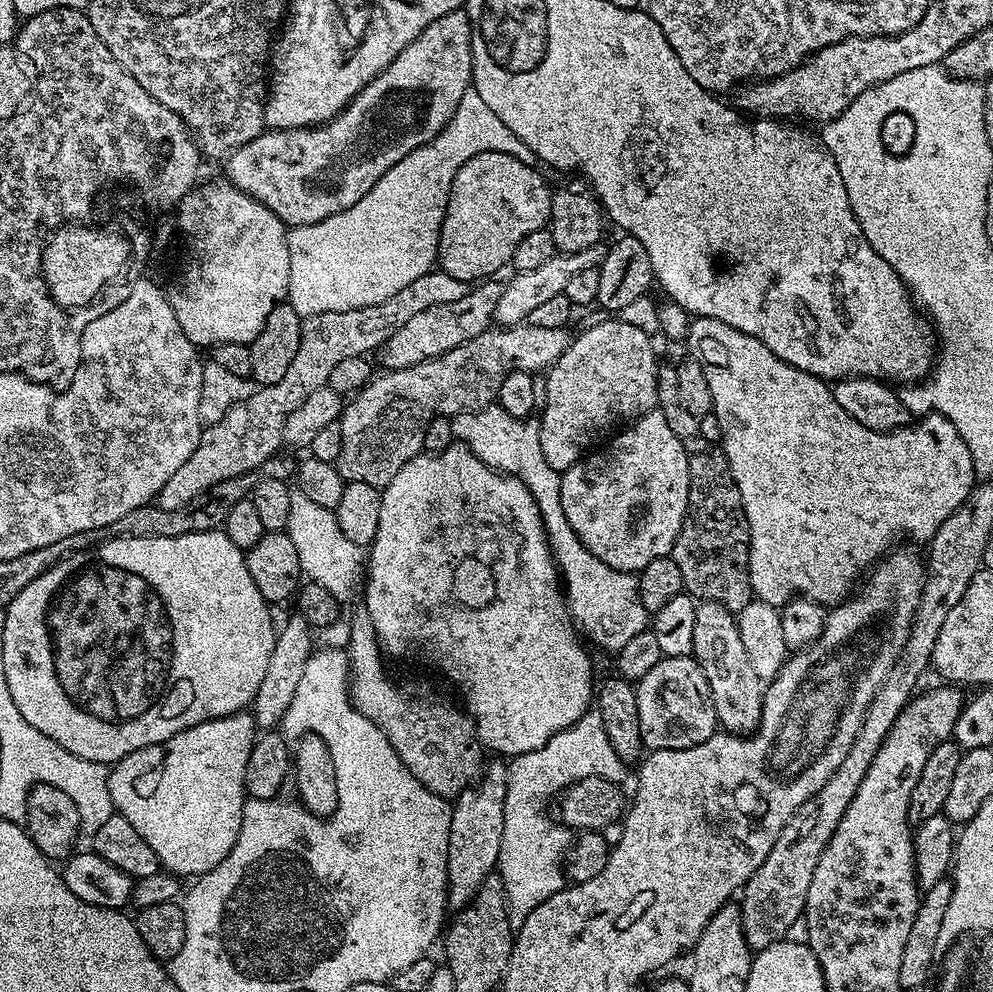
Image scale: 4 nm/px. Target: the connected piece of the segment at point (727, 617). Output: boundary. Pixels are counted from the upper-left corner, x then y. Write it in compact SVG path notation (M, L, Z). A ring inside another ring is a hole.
M709 600L697 603L692 656L700 663L702 674L706 674L719 727L729 734L751 734L757 731L766 688L758 670L750 666L750 657L746 655L746 646L742 646L734 613Z

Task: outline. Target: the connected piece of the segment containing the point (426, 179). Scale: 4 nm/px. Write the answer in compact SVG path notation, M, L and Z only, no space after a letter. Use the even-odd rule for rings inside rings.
M470 86L466 90L466 94L462 94L462 102L458 102L458 110L454 110L450 122L446 122L446 126L443 130L441 130L440 133L430 141L430 143L423 144L418 150L406 154L406 158L402 158L402 162L390 166L390 170L386 170L386 174L382 174L382 178L378 178L378 182L374 182L374 186L371 190L369 190L369 192L367 192L362 198L358 198L358 202L354 202L354 206L350 206L338 214L330 214L330 218L322 218L322 222L314 222L313 224L307 224L306 226L298 226L288 232L290 278L288 279L286 300L301 318L326 314L327 312L358 310L359 308L365 308L366 306L381 304L390 298L394 298L394 294L398 294L398 290L406 290L406 286L410 286L410 282L414 282L414 278L422 278L422 274L433 271L434 265L438 260L440 227L442 226L444 215L446 214L446 206L448 205L448 199L450 198L450 190L452 189L452 183L454 182L454 174L458 174L458 170L462 166L466 166L466 162L470 162L470 158L474 158L483 152L488 152L489 110L490 106L486 106L486 102L482 102L482 94L478 94L475 88Z

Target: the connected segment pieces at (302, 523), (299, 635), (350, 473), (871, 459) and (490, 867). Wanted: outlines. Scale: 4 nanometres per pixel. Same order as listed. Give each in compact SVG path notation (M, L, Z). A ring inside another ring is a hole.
M293 490L290 494L290 518L286 531L290 542L294 542L294 550L298 550L301 573L311 583L326 586L326 590L330 590L337 602L345 602L355 592L357 595L356 571L365 567L366 556L343 534L333 509L317 506L310 498L306 498L306 494Z
M293 614L284 625L279 625L266 675L262 677L262 686L258 686L258 694L250 705L250 715L256 721L257 729L272 730L281 723L297 693L298 682L305 673L307 660L314 653L312 640L314 644L314 629L305 616Z
M527 322L496 326L433 360L377 375L345 403L340 414L342 454L338 467L342 478L384 489L406 462L421 455L427 424L433 418L456 418L462 412L486 408L499 397L502 382L512 372L543 373L568 348L568 334L563 328L545 330Z
M705 316L695 317L694 324L695 327L696 324L700 327L698 359L708 372L712 411L716 413L718 423L722 425L722 447L728 459L728 469L732 472L732 481L736 483L748 519L748 573L755 599L783 606L797 596L805 596L807 600L816 600L825 606L835 606L848 599L853 591L852 583L856 579L859 581L877 561L887 556L901 542L931 541L938 526L942 526L942 522L946 522L946 518L950 518L950 514L954 514L954 510L958 510L958 506L962 506L972 493L977 478L970 450L966 450L966 442L962 442L958 430L954 430L954 422L950 422L942 414L929 412L927 416L919 417L915 421L916 425L913 423L911 426L897 428L894 432L875 432L862 426L862 422L850 418L850 414L846 414L846 410L838 406L832 388L825 381L790 366L782 358L775 356L762 342L758 342L758 338L742 334L742 330L726 326L726 322Z
M489 761L479 782L464 791L451 805L448 844L446 840L449 909L461 910L467 907L500 862L504 810L508 798L508 770L503 761L497 761Z

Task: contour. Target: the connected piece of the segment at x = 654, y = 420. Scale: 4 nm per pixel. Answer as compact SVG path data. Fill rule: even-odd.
M658 410L631 421L612 438L601 452L589 451L562 473L562 509L566 514L566 522L590 554L614 570L638 574L646 565L654 562L654 558L671 553L684 515L688 513L686 450L682 450L682 442L678 442L674 430L670 430L666 418Z

